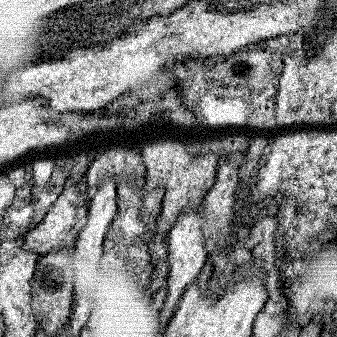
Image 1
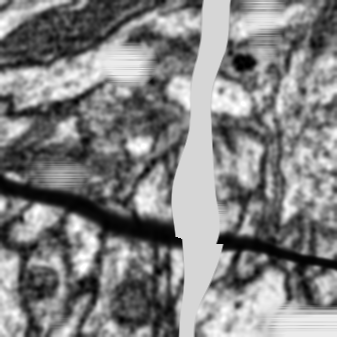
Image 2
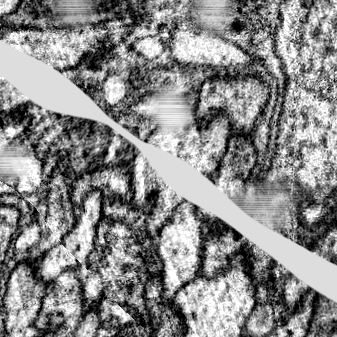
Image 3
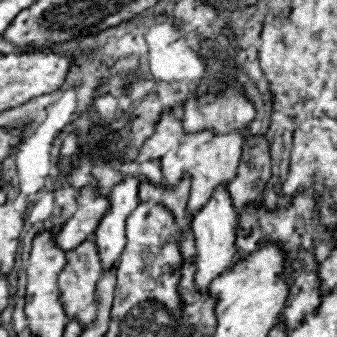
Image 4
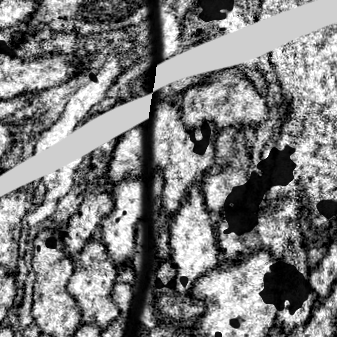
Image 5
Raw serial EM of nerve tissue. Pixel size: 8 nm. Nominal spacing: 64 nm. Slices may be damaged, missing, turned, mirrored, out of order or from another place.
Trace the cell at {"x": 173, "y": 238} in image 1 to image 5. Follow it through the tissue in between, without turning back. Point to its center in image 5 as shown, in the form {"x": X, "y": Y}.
{"x": 194, "y": 252}

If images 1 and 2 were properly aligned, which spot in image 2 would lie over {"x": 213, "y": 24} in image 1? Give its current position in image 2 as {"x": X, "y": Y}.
{"x": 195, "y": 16}

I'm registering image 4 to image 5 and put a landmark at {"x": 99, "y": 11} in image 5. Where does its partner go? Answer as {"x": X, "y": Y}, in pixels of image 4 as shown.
{"x": 70, "y": 18}

